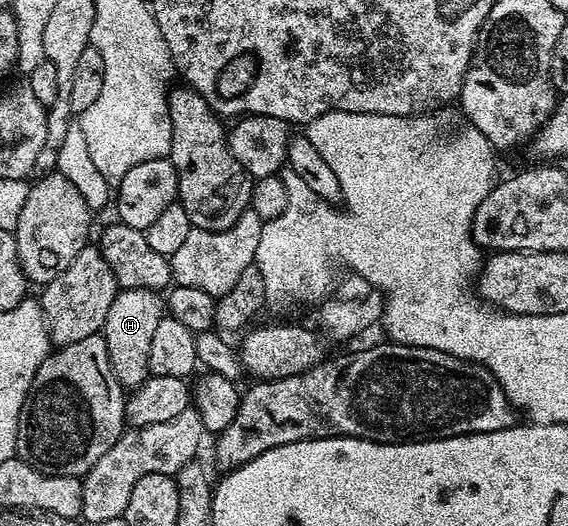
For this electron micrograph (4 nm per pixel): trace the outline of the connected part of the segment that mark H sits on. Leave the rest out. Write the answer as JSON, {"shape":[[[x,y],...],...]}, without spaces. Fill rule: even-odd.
{"shape":[[[130,288],[120,290],[114,296],[114,304],[110,304],[110,312],[106,312],[102,333],[108,345],[112,371],[121,386],[135,388],[149,378],[150,343],[154,340],[154,332],[158,324],[165,316],[165,299],[155,290]]]}

